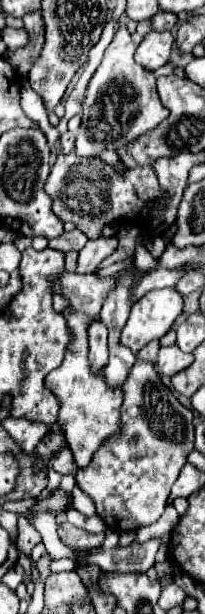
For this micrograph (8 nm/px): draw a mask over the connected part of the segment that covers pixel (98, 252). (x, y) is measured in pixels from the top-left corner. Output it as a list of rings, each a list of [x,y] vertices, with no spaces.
[[[115,235],[111,237],[99,237],[89,241],[81,251],[79,251],[79,263],[77,263],[77,273],[91,273],[99,267],[103,259],[107,259],[119,245],[119,239]]]

